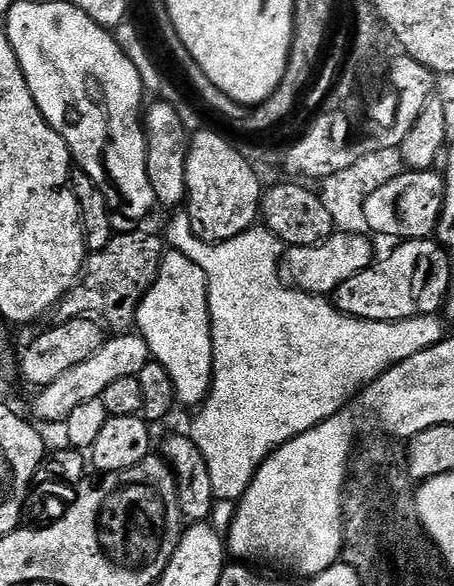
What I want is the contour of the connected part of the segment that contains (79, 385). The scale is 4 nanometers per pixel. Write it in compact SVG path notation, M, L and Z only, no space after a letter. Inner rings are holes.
M117 333L106 338L105 343L95 353L95 357L87 357L83 365L75 365L75 369L67 369L59 381L40 388L36 392L37 404L33 411L45 423L64 424L66 417L75 413L83 401L100 399L107 385L120 381L123 377L140 376L146 366L151 363L147 341L139 333Z

